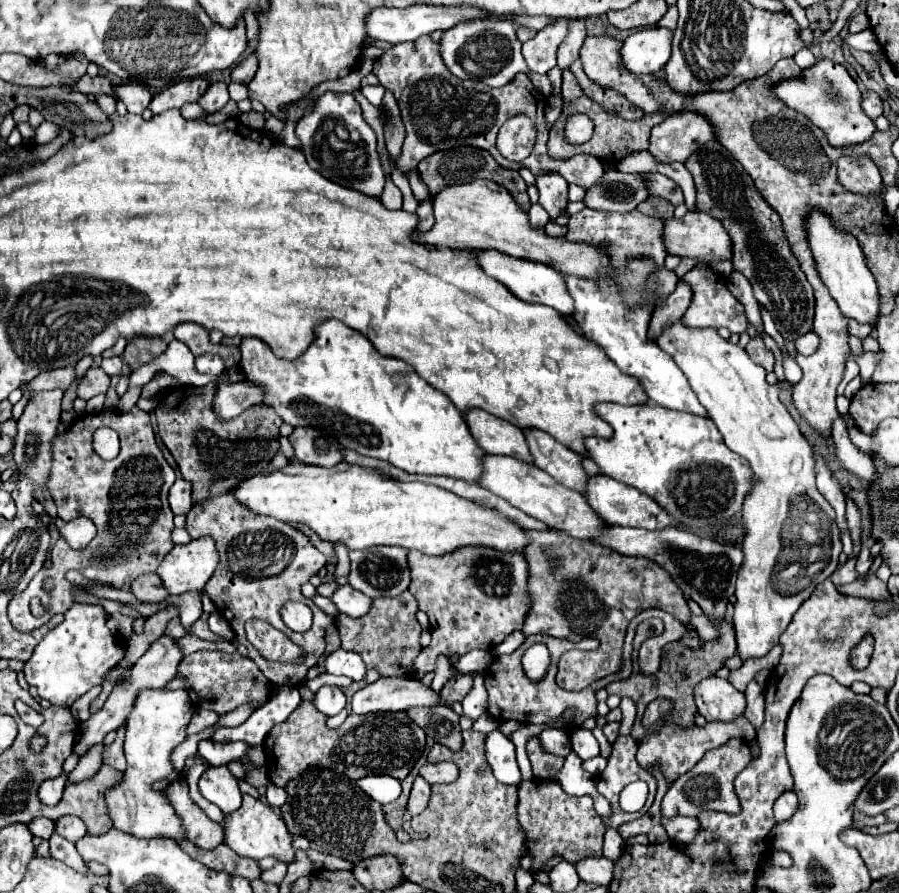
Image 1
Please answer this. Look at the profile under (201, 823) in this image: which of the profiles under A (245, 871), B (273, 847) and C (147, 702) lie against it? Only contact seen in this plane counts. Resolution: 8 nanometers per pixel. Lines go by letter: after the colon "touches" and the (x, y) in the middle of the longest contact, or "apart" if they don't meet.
A: touches (202, 847)
B: touches (223, 834)
C: touches (175, 812)

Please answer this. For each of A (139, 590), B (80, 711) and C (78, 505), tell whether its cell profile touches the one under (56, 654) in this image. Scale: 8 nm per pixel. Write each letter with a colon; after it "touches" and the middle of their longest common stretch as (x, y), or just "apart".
A: apart
B: touches (84, 694)
C: touches (68, 608)

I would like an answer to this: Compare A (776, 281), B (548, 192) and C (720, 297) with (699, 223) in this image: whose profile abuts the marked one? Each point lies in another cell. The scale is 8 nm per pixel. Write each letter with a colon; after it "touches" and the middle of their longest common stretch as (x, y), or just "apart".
A: touches (723, 226)
B: apart
C: touches (704, 263)

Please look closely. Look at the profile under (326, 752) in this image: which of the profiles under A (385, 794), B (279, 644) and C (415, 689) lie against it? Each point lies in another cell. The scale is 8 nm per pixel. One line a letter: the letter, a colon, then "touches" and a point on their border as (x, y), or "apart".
A: touches (380, 774)
B: apart
C: touches (378, 711)

